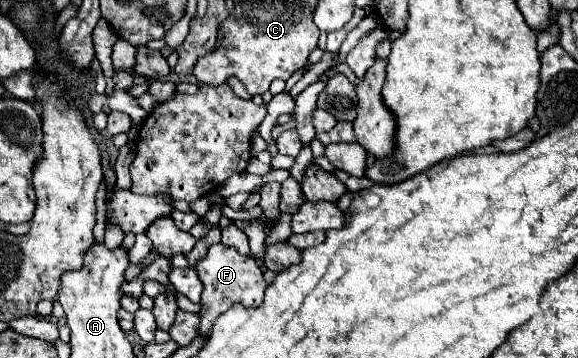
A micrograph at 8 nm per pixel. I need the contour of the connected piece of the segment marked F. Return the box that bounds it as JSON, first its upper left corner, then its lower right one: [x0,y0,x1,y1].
[196,244,266,332]

